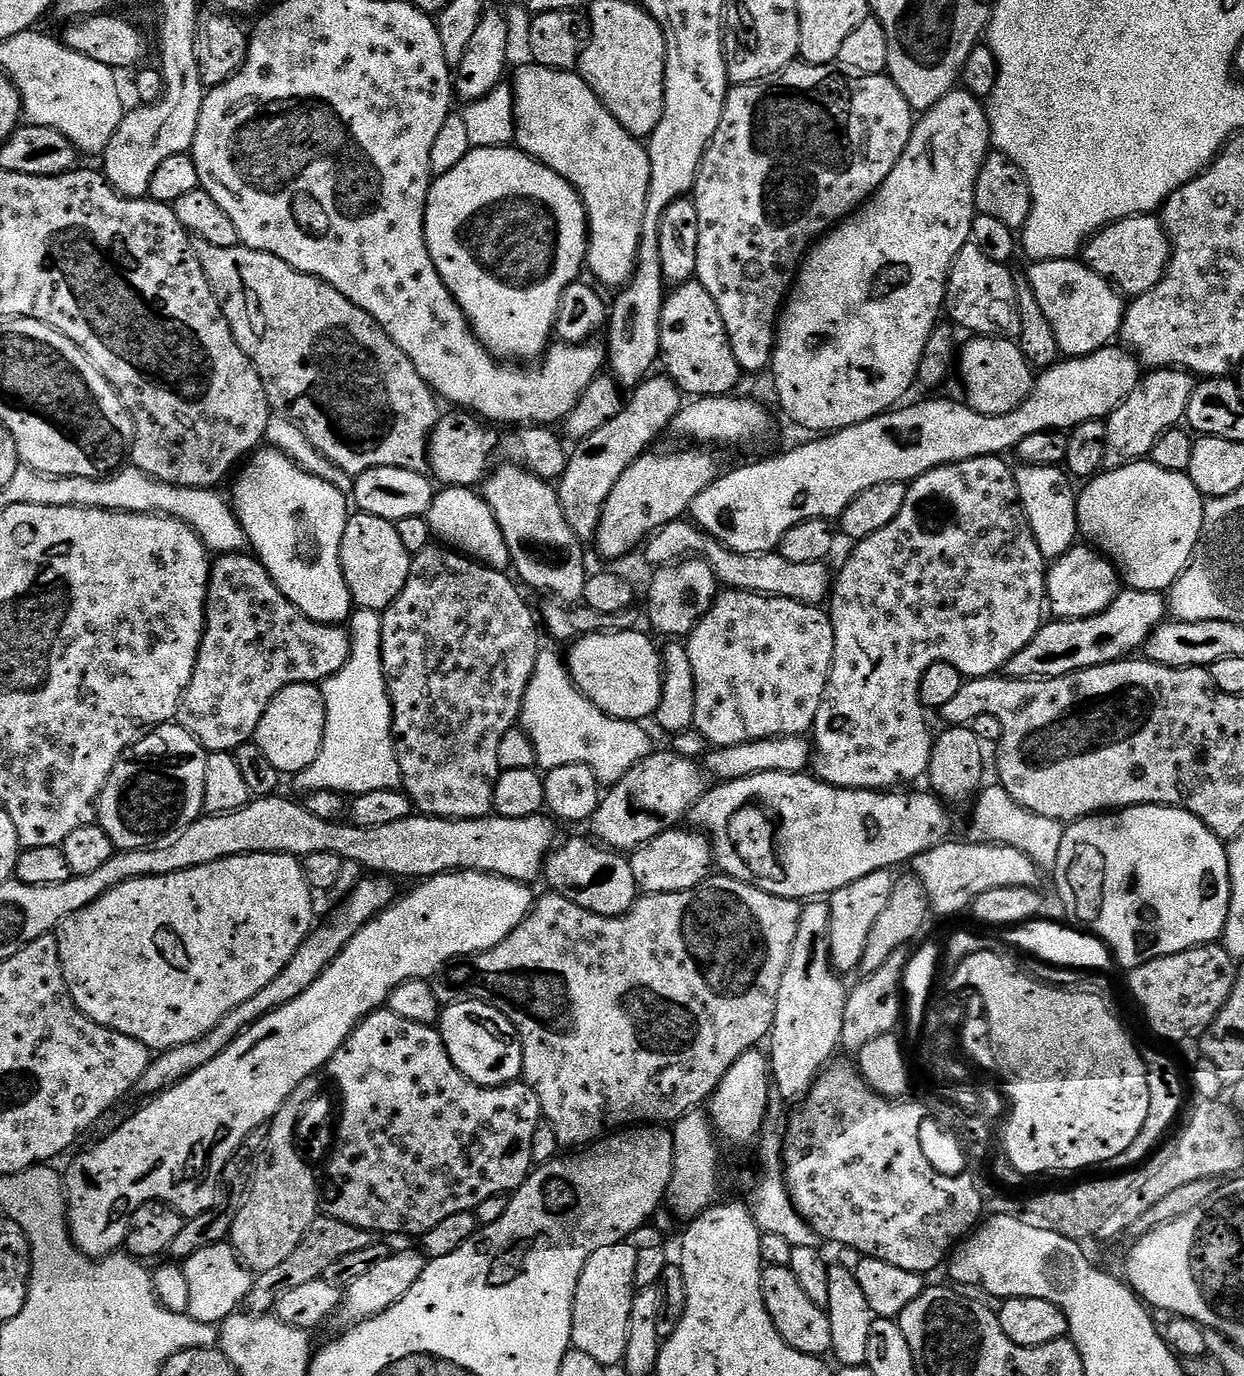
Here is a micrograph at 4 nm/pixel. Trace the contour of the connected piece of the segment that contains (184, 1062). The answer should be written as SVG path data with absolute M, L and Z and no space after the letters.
M383 874L368 879L372 880L357 882L352 897L341 906L340 913L329 924L324 924L321 928L320 925L313 927L312 933L302 942L302 946L296 951L294 958L290 958L286 970L282 970L282 974L278 974L278 978L274 978L274 982L270 982L268 986L258 990L258 994L254 994L254 998L242 1002L240 1006L234 1006L234 1010L230 1010L230 1014L226 1014L226 1018L222 1018L218 1027L210 1030L206 1035L189 1044L182 1044L177 1048L169 1048L168 1051L159 1053L149 1063L146 1072L142 1074L138 1083L139 1091L148 1092L147 1094L159 1094L166 1088L173 1088L179 1080L185 1080L190 1074L194 1074L194 1070L198 1070L202 1066L206 1066L206 1062L218 1058L218 1054L222 1054L222 1050L231 1046L236 1041L236 1037L246 1031L255 1020L261 1020L267 1012L272 1012L286 1002L298 998L298 994L302 994L302 990L306 990L320 977L322 970L326 970L326 966L331 964L335 956L346 947L350 938L354 938L356 931L392 903L394 899L393 881Z

